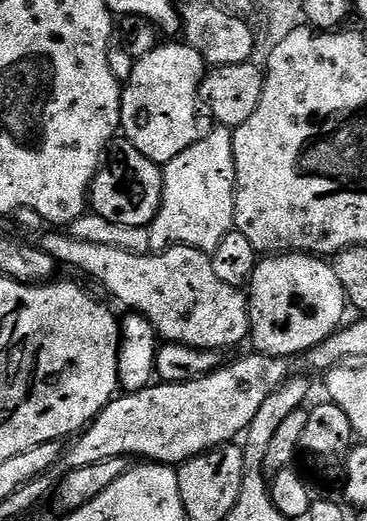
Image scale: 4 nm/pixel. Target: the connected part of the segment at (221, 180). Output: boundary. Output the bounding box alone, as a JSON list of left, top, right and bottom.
[148,125,237,253]

